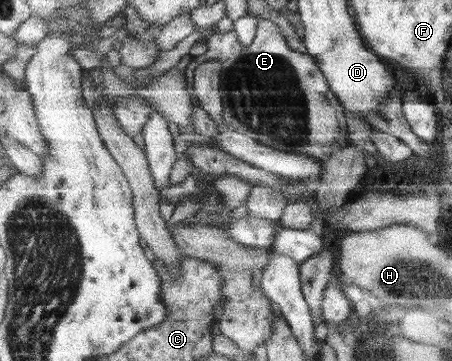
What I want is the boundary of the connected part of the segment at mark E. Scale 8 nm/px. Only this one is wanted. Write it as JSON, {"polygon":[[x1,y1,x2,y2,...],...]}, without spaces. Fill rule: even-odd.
{"polygon":[[260,18,257,36,248,47,238,39,238,34,233,29,230,32,216,31,206,41,206,45,206,52,192,57,185,69,185,76,191,84,195,81,195,71,198,66,212,60,222,63,222,76,225,84,223,118,231,128,274,149,290,153,305,153,323,161,331,156,338,147,349,146,346,109,331,90,327,76,320,70,319,63,313,55,307,51,299,52,290,47,287,37,282,35,282,31,276,23,270,19],[334,133,338,133,336,141,342,141,342,143,338,143,338,147,322,145,322,139,330,139,330,137,334,137]]}

